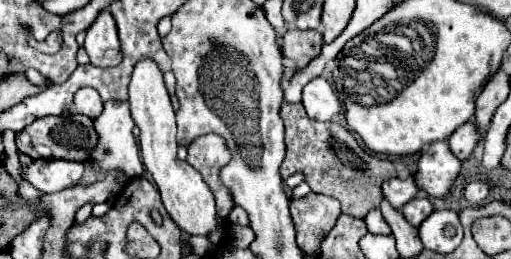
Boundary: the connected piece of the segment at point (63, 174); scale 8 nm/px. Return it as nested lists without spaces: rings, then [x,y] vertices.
[[[38,159],[32,167],[24,167],[24,175],[30,179],[32,185],[42,189],[44,193],[62,191],[66,187],[76,185],[82,179],[84,163],[74,161],[52,161],[52,159]]]

